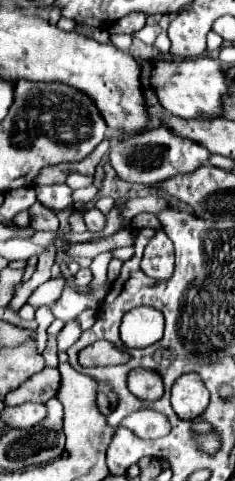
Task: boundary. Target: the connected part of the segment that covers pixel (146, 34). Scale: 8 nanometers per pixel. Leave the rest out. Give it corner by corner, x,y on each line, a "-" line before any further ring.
158,24
145,25
139,32
136,32
133,36
140,39
146,44
153,45
157,36
161,33
162,29

